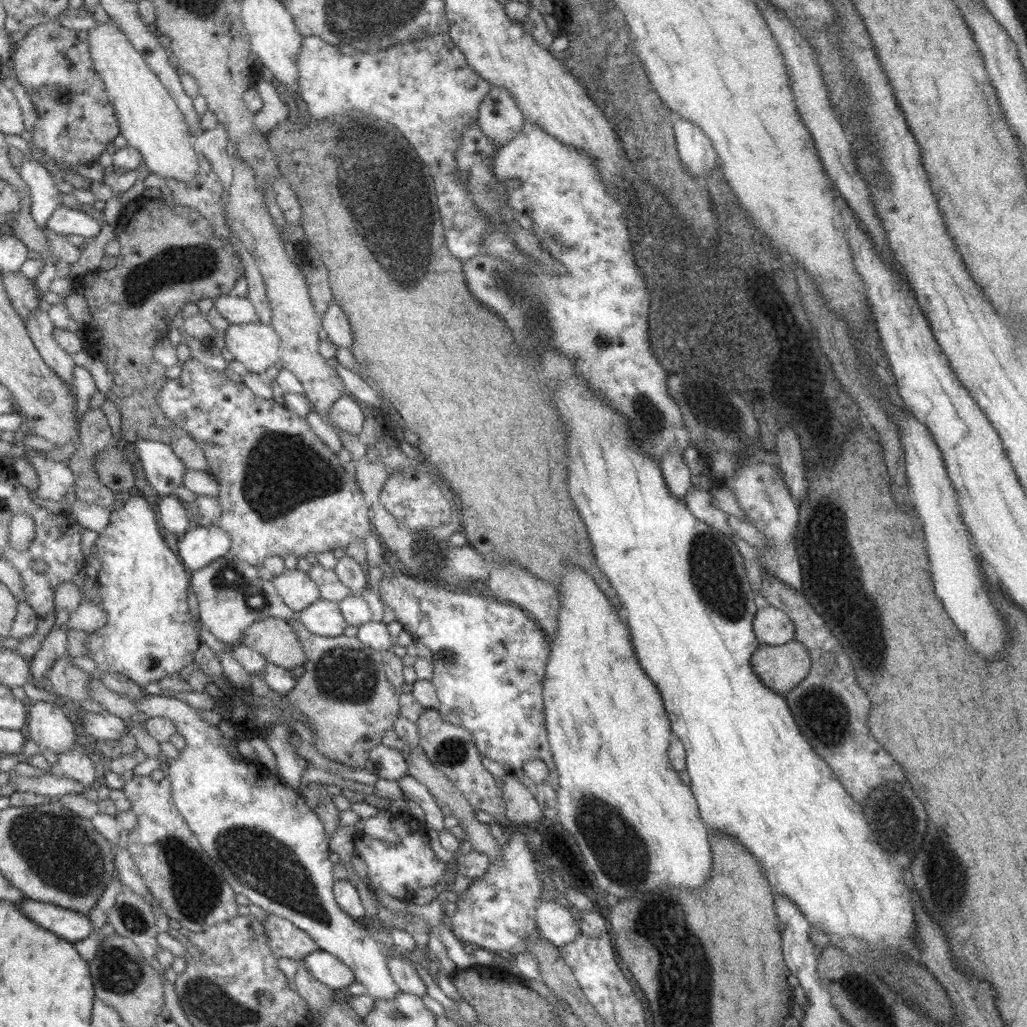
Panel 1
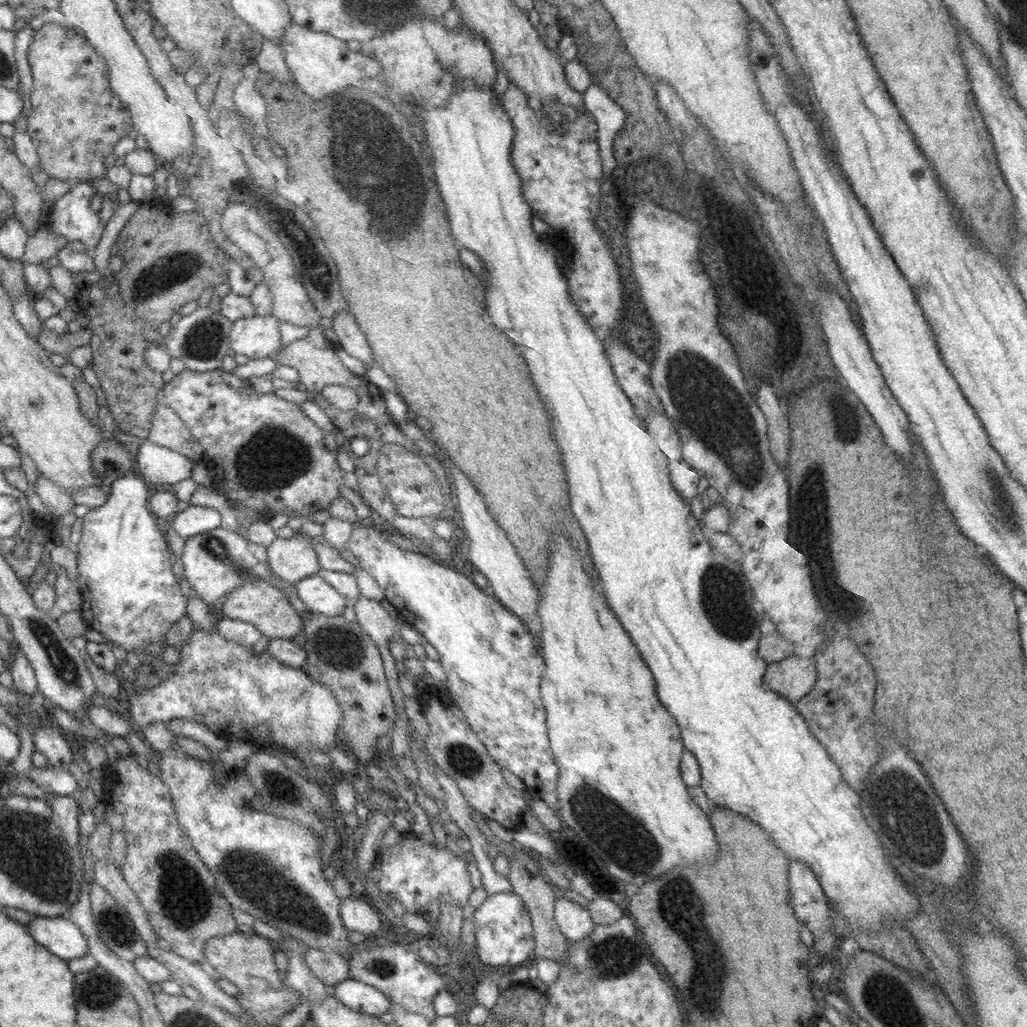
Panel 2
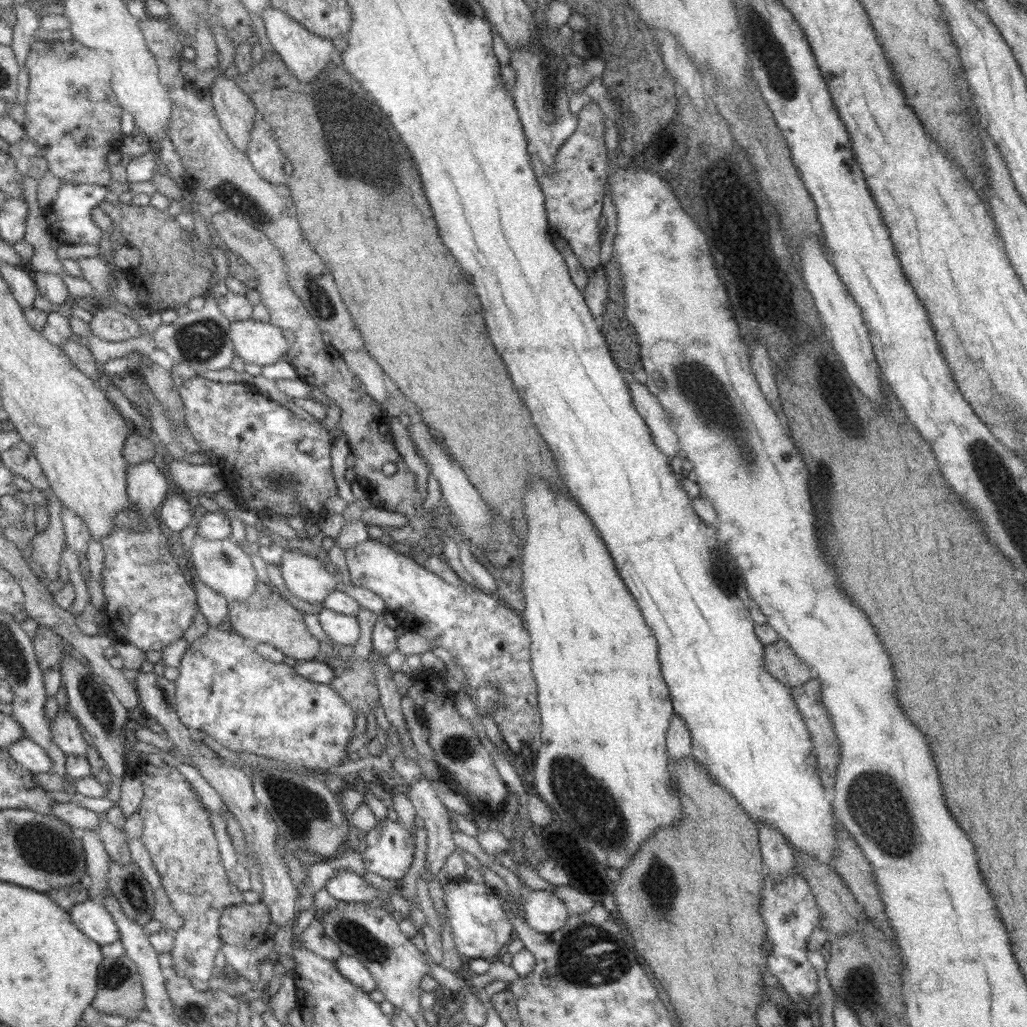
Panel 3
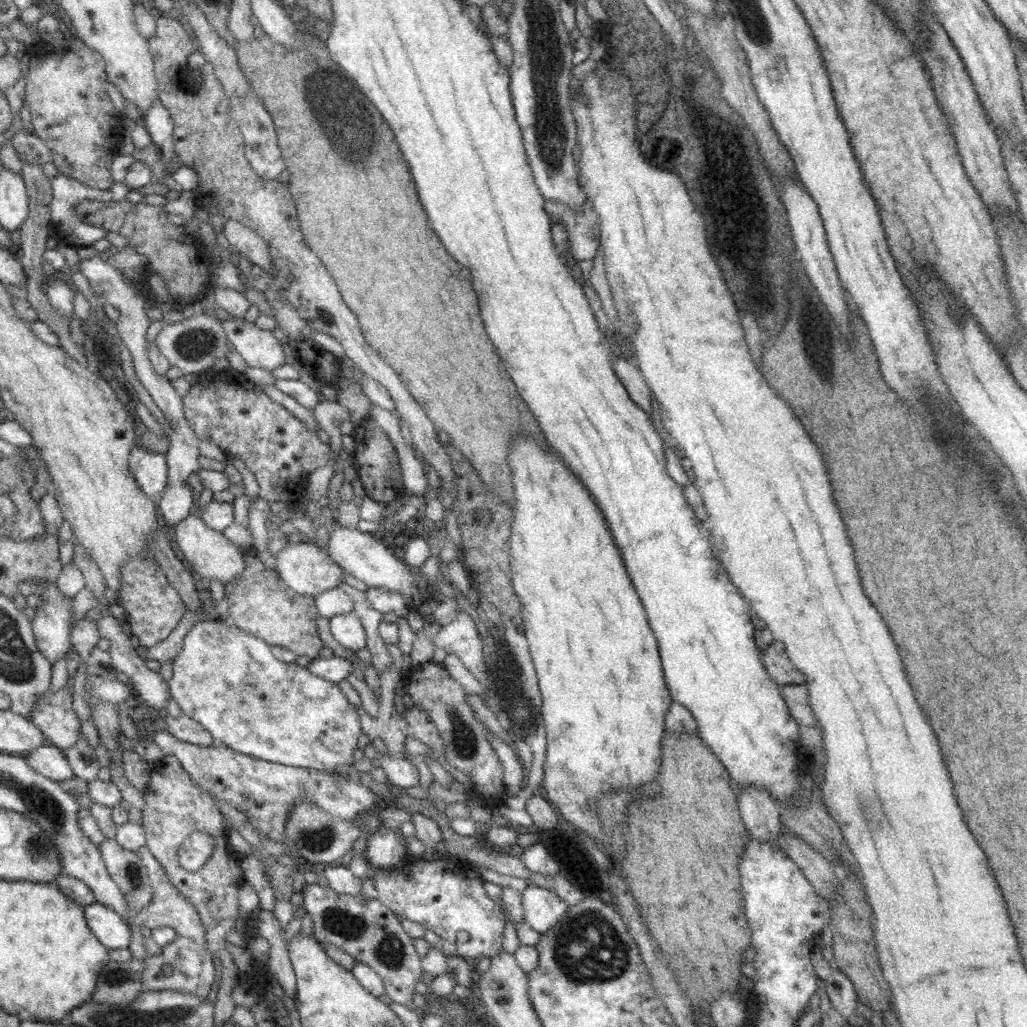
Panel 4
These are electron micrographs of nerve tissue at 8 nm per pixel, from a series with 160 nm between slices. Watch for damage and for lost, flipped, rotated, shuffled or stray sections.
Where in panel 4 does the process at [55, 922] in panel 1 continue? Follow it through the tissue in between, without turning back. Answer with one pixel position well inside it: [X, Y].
[107, 927]

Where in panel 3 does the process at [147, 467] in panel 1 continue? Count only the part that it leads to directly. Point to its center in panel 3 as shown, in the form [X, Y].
[203, 479]

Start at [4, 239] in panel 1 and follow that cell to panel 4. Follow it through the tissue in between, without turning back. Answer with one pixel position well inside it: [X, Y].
[10, 201]

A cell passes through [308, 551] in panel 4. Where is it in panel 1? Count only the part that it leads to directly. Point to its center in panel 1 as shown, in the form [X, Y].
[295, 589]

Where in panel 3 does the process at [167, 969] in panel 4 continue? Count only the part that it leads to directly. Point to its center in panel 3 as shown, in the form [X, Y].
[177, 832]

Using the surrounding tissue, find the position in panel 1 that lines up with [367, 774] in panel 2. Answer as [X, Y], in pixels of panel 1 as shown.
[361, 772]

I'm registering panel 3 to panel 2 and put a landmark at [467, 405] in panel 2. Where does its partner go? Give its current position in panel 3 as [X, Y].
[463, 416]

